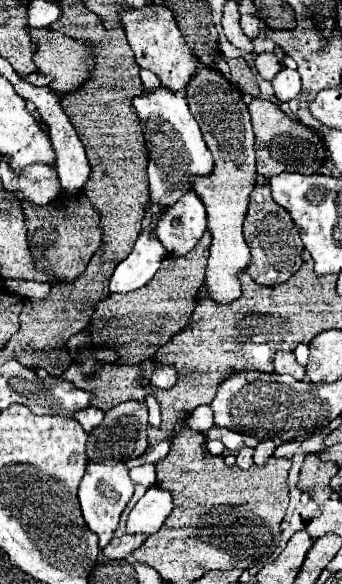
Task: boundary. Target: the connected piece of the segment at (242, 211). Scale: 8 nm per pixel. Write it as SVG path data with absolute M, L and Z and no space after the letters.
M200 65L190 85L186 85L184 99L198 121L206 139L208 151L214 155L214 171L206 177L194 179L194 191L208 211L208 229L212 233L212 247L206 269L206 291L214 301L230 303L240 297L238 273L250 263L250 249L242 237L242 221L248 209L250 191L256 183L254 133L250 113L242 101L242 93L216 69Z

